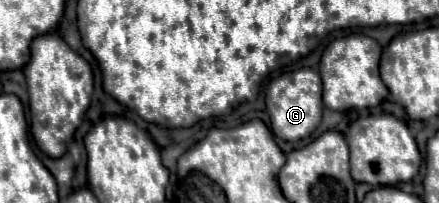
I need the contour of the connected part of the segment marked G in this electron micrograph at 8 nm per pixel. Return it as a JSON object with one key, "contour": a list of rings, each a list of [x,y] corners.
{"contour":[[[304,67],[274,79],[266,91],[266,111],[276,137],[284,141],[300,141],[308,137],[322,119],[322,81],[318,79],[318,71]]]}

